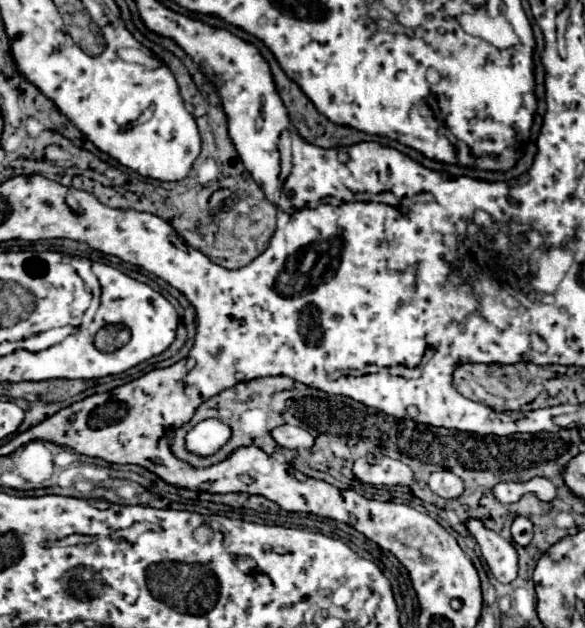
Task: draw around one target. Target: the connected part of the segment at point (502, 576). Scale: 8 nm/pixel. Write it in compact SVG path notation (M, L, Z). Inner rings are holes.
M469 519L466 528L475 537L492 575L500 583L512 583L518 575L518 551L514 543L486 529L478 519Z

